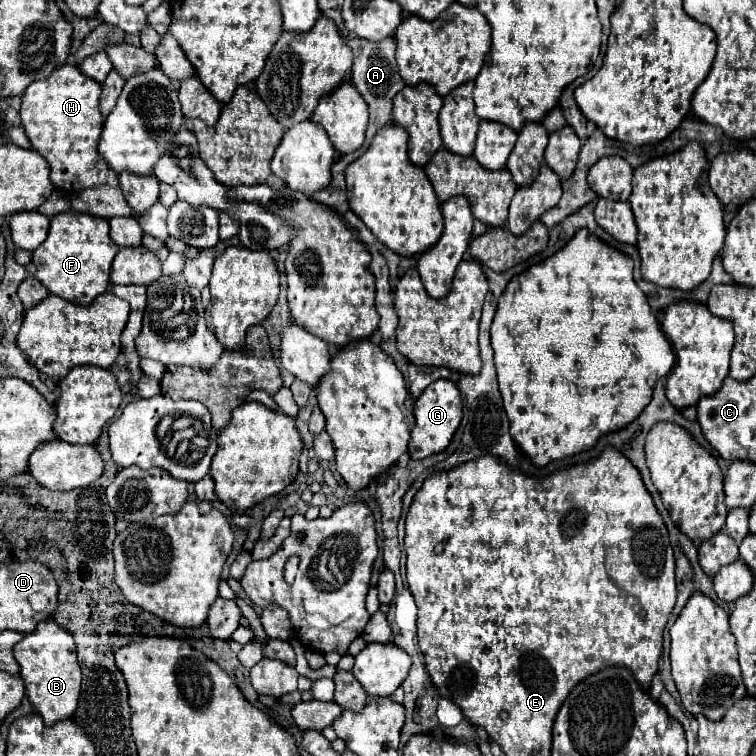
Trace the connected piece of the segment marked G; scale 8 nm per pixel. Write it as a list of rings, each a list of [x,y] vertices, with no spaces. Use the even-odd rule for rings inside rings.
[[[437,380],[429,384],[429,388],[425,388],[425,392],[415,402],[415,426],[411,430],[411,440],[409,440],[409,454],[413,460],[423,460],[431,454],[439,454],[449,446],[463,418],[461,408],[463,408],[461,392],[451,380]]]

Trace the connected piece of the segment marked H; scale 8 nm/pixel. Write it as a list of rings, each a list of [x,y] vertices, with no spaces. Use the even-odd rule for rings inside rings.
[[[65,64],[49,78],[33,82],[21,96],[21,126],[31,146],[49,162],[51,182],[59,190],[85,190],[99,184],[117,186],[117,172],[105,164],[97,150],[103,116],[99,110],[101,84],[79,72],[77,66]]]

